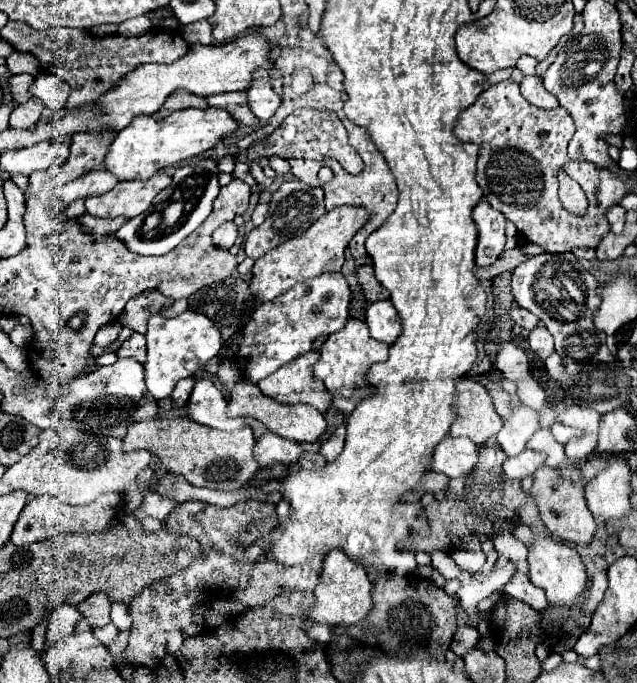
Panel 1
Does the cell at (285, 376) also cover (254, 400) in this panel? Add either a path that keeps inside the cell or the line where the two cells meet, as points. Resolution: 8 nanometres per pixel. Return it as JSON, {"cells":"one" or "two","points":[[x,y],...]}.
{"cells":"two","points":[[257,385],[266,397],[282,405],[311,405],[320,413],[325,414]]}

